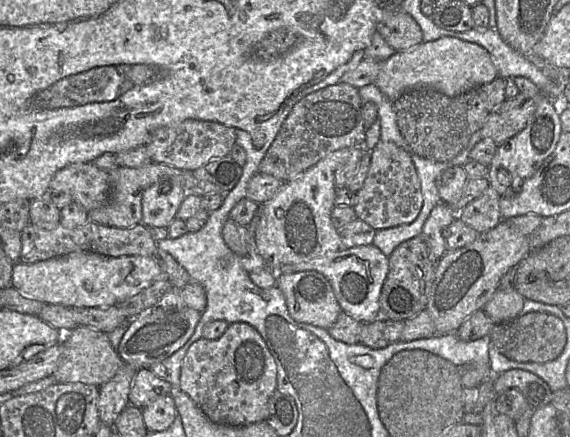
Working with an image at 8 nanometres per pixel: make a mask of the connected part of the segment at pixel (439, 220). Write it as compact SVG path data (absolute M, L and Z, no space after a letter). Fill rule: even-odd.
M440 201L433 207L423 225L421 237L427 245L430 257L436 262L447 251L446 231L456 216L448 205Z

